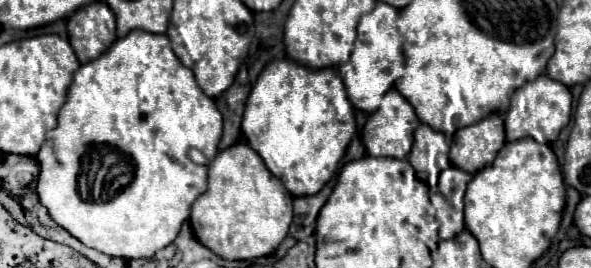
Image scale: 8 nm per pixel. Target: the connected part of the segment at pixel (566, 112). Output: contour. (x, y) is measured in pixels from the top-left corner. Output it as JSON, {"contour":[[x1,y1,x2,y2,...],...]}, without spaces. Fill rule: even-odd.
{"contour":[[539,76,537,80,517,88,511,96,511,110,505,116,505,135,507,141,521,140,521,138,533,138,539,144,553,142,561,128,565,128,571,120,573,96,569,88,557,80,551,80,549,76]]}

